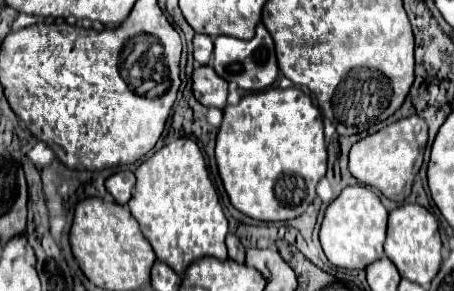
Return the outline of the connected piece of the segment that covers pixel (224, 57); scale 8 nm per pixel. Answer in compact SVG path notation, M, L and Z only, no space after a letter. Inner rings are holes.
M258 23L256 35L250 41L234 39L228 35L216 37L214 39L214 69L218 75L226 81L234 81L240 89L244 91L264 91L268 89L276 77L278 77L278 63L276 63L276 53L274 53L274 41L266 27Z

